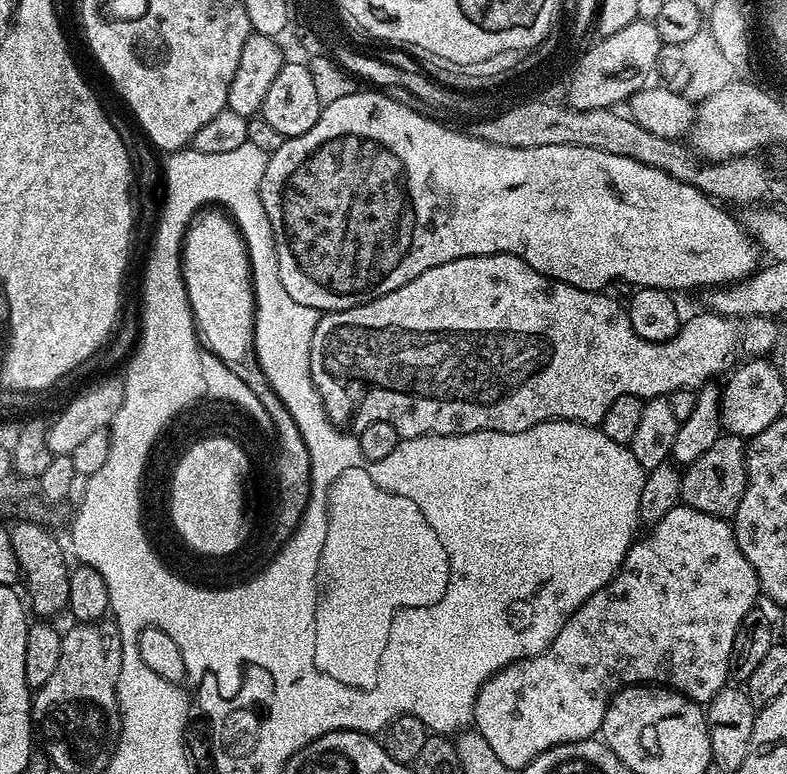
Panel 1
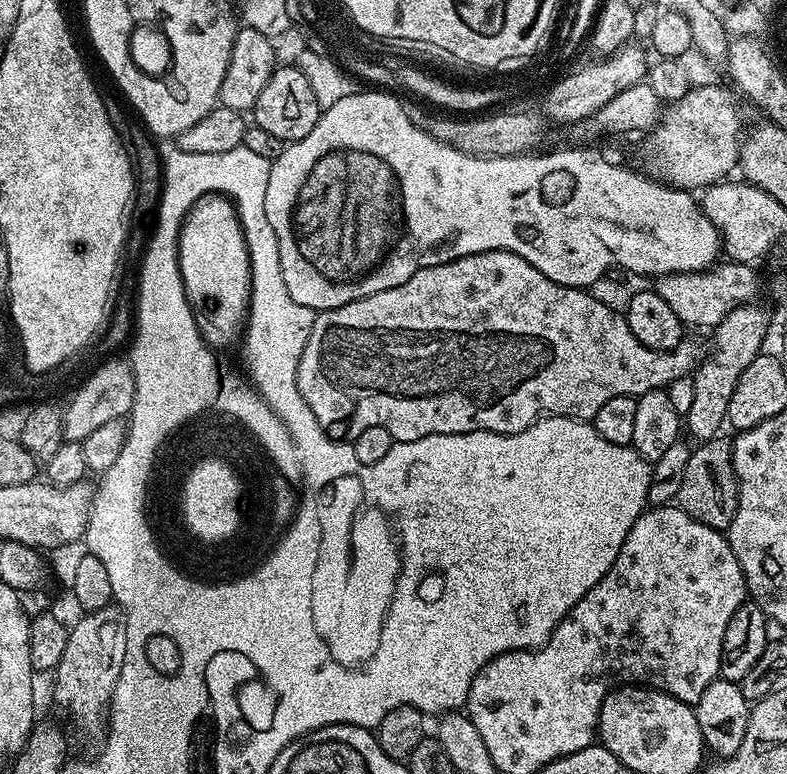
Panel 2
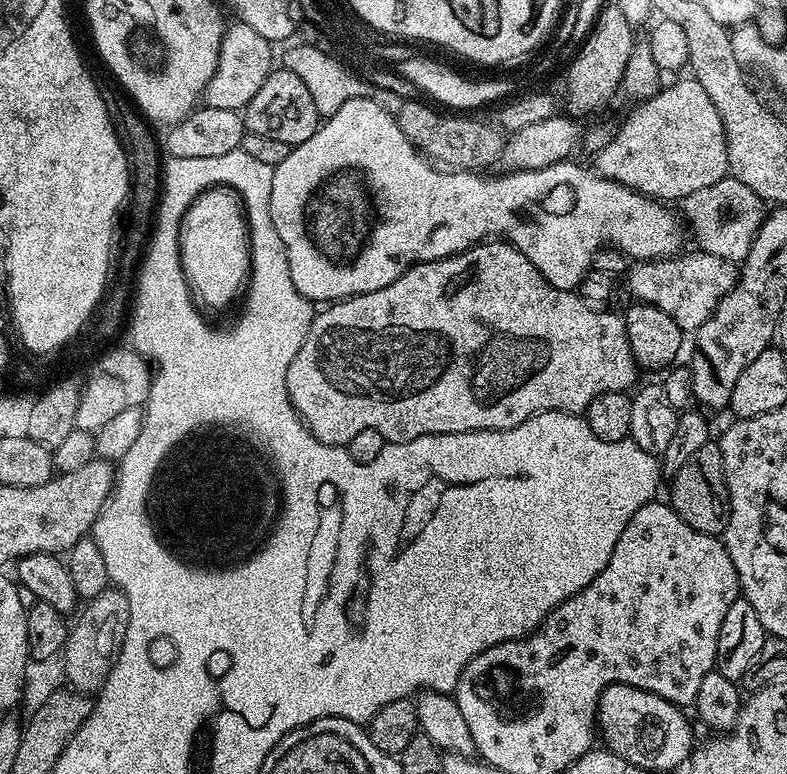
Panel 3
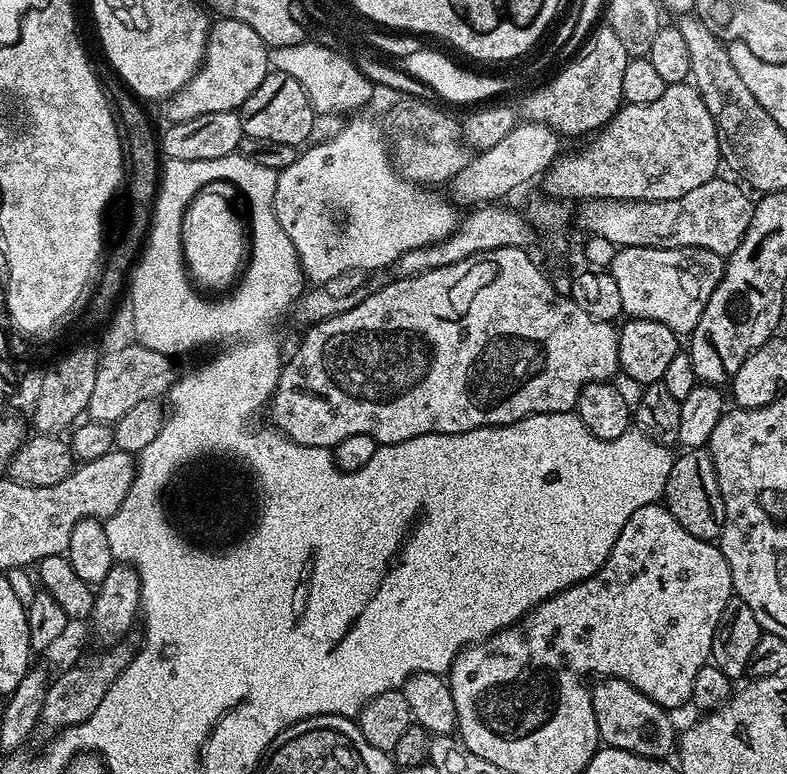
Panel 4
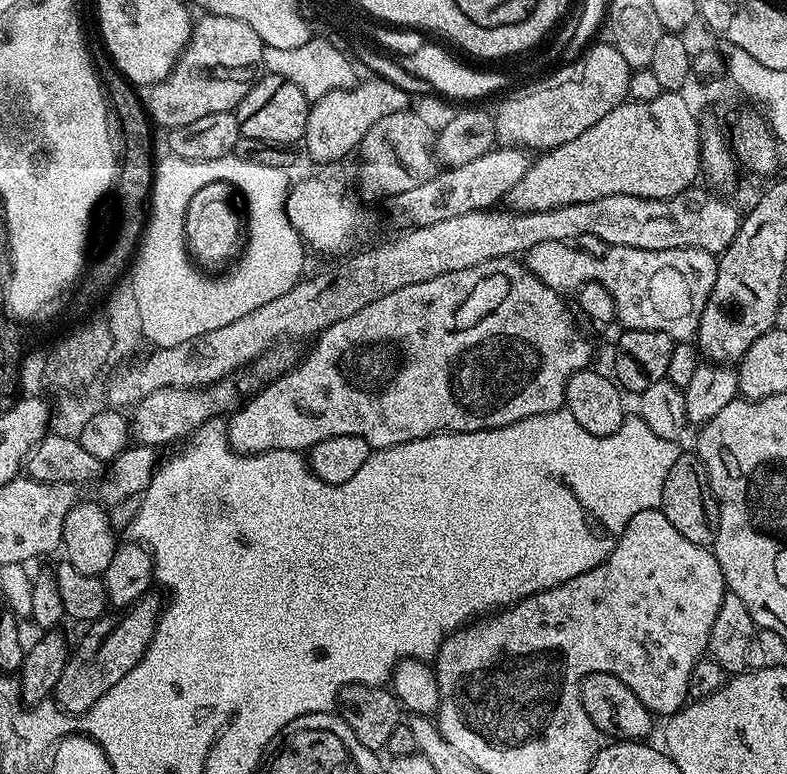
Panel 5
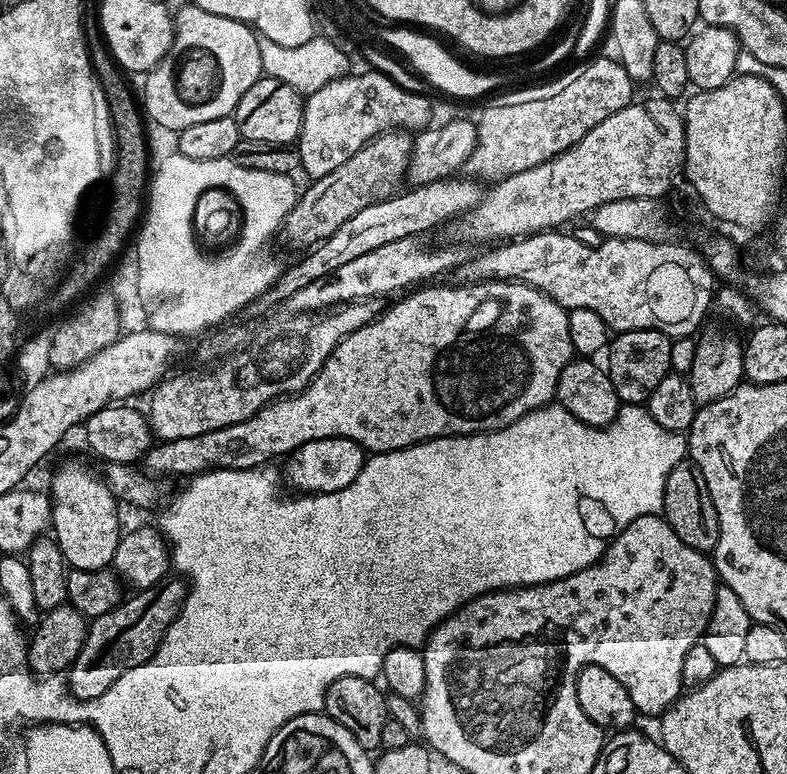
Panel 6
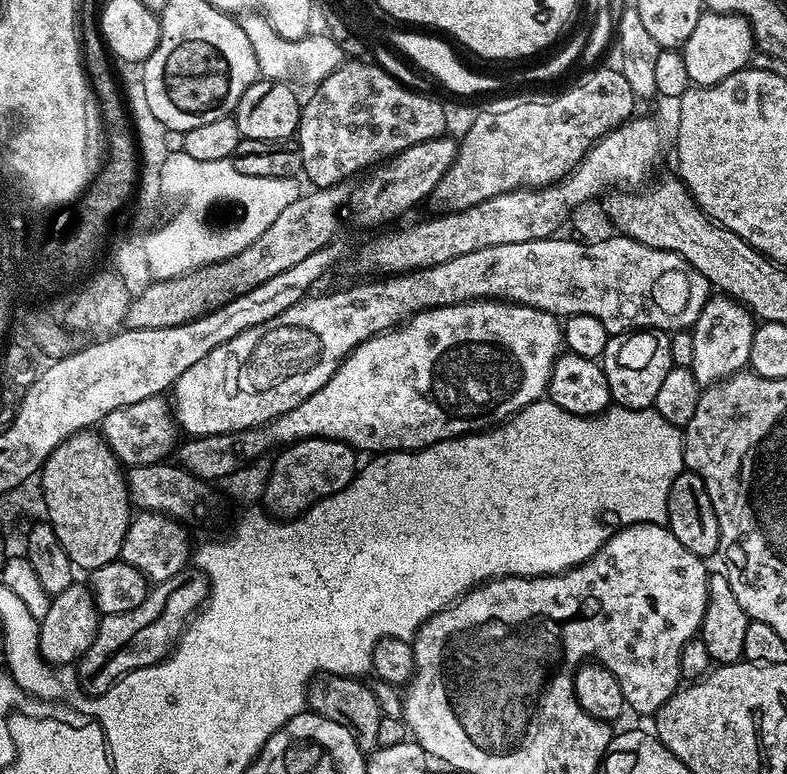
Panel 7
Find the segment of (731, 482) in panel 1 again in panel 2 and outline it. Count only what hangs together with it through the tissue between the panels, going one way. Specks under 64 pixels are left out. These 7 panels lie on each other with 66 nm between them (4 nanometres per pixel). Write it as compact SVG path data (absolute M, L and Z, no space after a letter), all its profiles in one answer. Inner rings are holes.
M718 435L712 440L697 443L692 448L690 462L686 462L686 471L682 473L682 486L675 499L679 508L690 514L690 518L721 530L727 530L738 510L740 489L732 461L732 440L724 439L723 435Z

